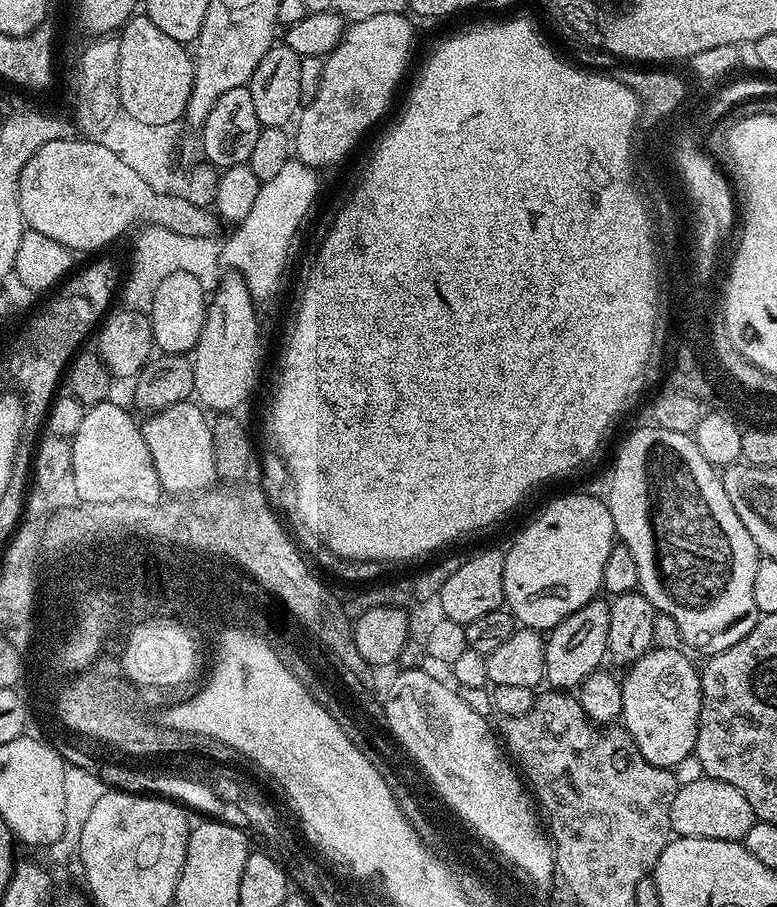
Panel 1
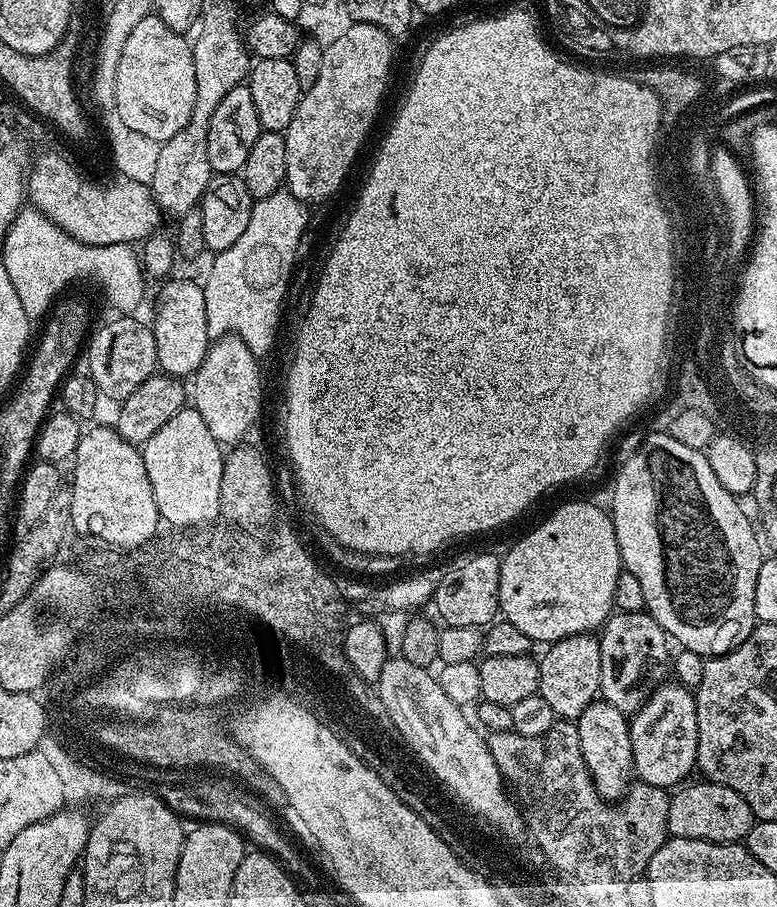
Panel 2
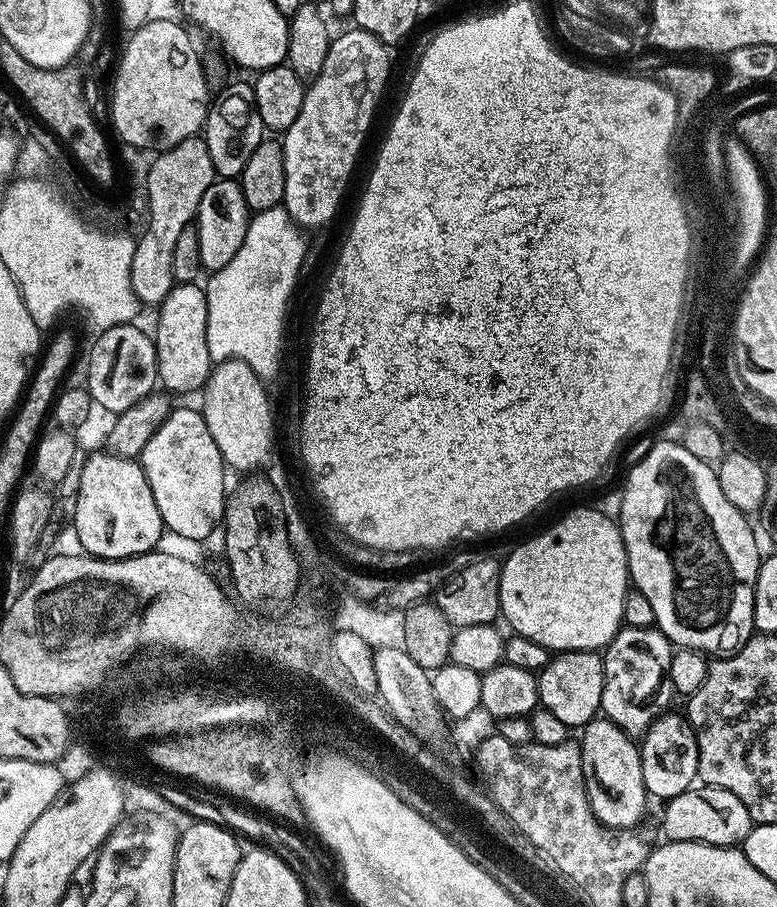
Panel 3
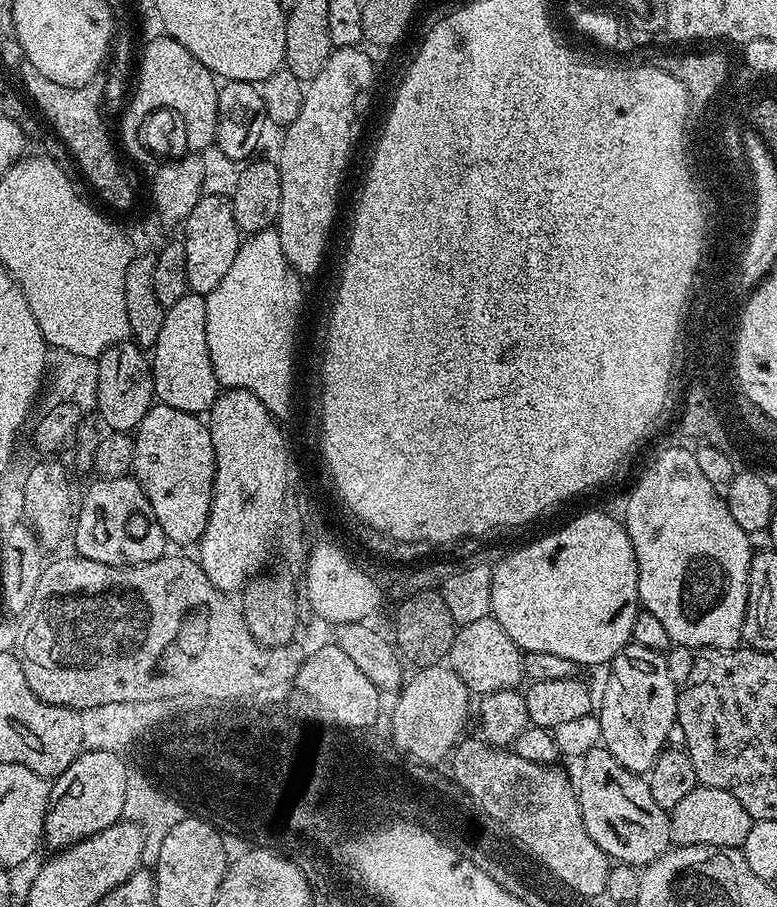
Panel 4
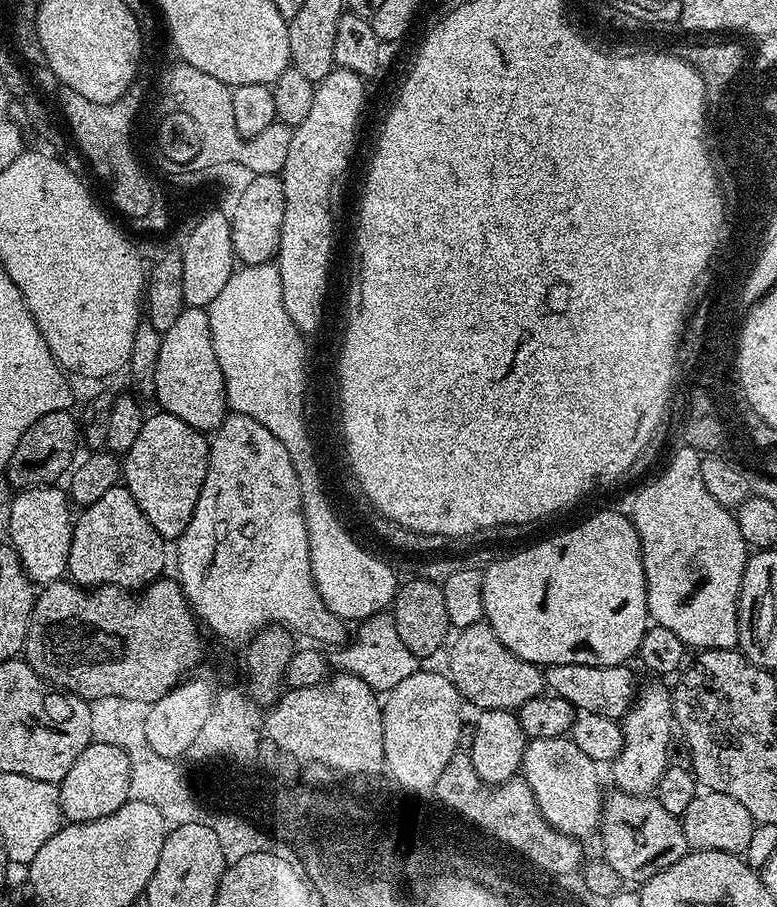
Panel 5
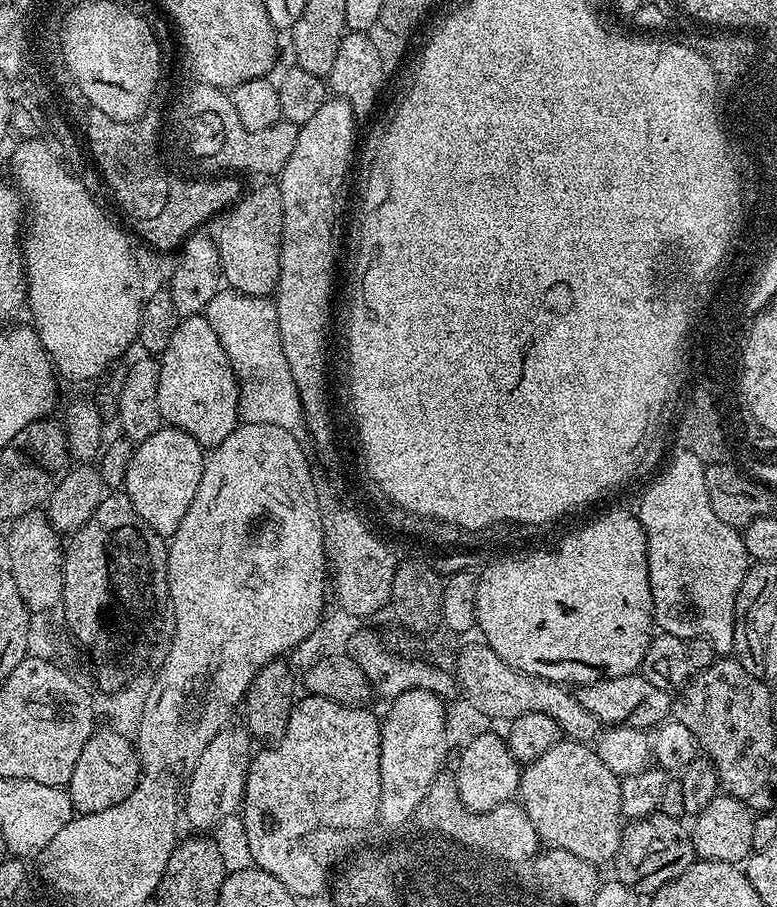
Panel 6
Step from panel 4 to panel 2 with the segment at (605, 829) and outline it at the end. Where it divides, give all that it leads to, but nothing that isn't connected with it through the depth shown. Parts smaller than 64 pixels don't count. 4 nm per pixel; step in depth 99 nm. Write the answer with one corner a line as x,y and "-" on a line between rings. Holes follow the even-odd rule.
597,698
590,706
586,706
586,710
582,710
574,723
578,730
578,746
582,750
582,758
592,775
596,789
605,800
619,801
634,780
629,717
622,710
610,706
604,699

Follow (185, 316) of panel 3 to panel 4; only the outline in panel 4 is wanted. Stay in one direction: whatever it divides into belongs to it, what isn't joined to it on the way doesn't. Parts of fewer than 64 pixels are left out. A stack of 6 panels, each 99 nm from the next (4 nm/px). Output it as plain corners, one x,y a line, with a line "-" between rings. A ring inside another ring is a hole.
189,292
174,306
166,309
162,331
158,334
158,342
151,349
152,377
154,378
155,399
166,406
174,406
174,410
204,414
211,409
218,395
218,385
214,366
210,362
210,350
206,346
206,299
196,292

